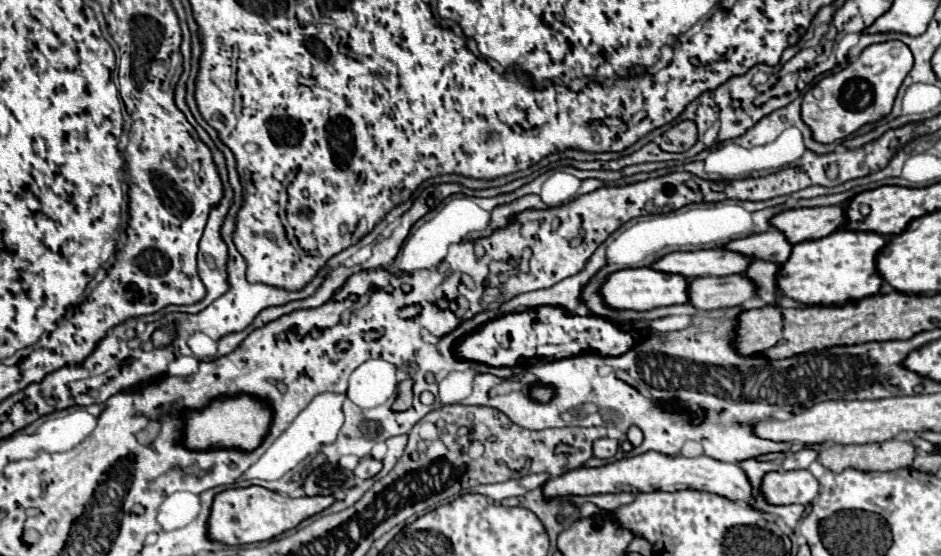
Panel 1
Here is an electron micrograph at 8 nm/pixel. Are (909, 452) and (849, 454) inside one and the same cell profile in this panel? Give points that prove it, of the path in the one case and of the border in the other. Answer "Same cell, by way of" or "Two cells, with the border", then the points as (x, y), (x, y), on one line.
Same cell, by way of (898, 451)

